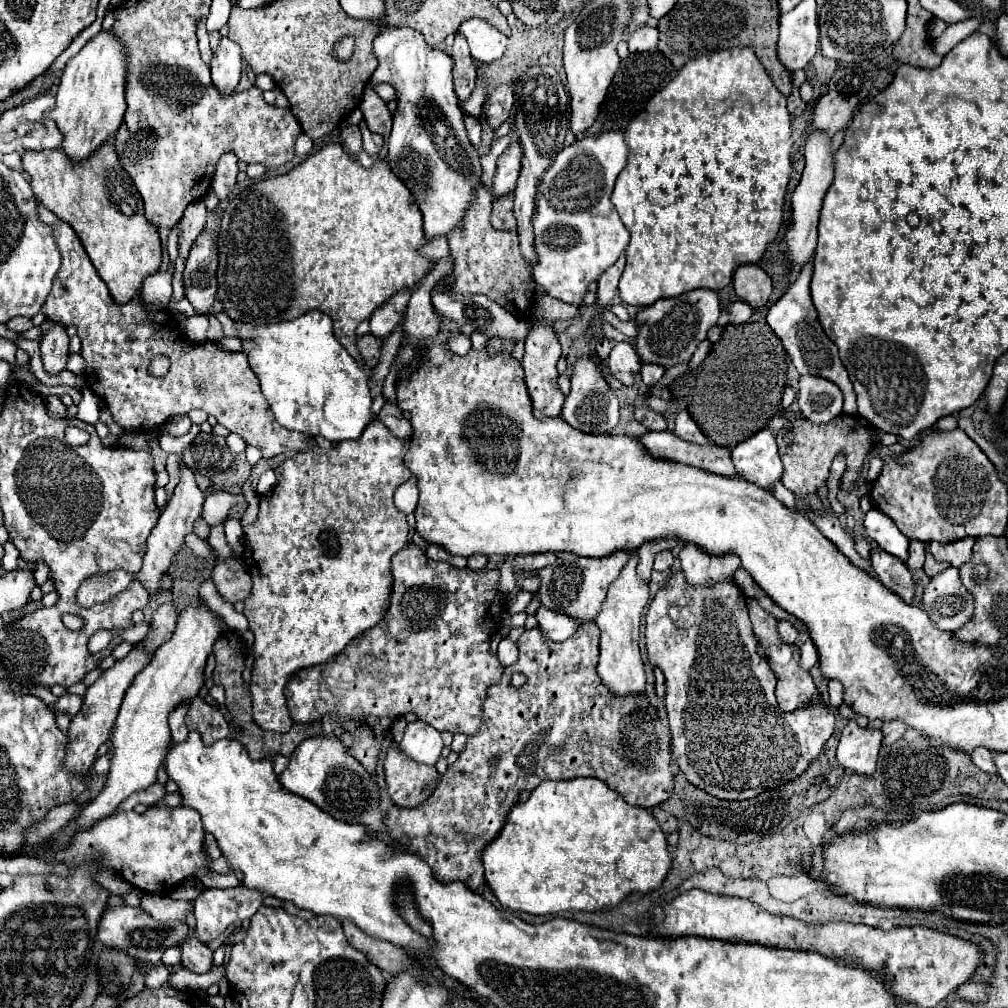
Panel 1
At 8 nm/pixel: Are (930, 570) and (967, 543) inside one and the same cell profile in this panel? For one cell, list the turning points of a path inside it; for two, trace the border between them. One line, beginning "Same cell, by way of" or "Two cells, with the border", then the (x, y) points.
Two cells, with the border (928, 546), (929, 550), (931, 551), (931, 554), (933, 554), (933, 556), (935, 557), (935, 560), (949, 562), (950, 565)

